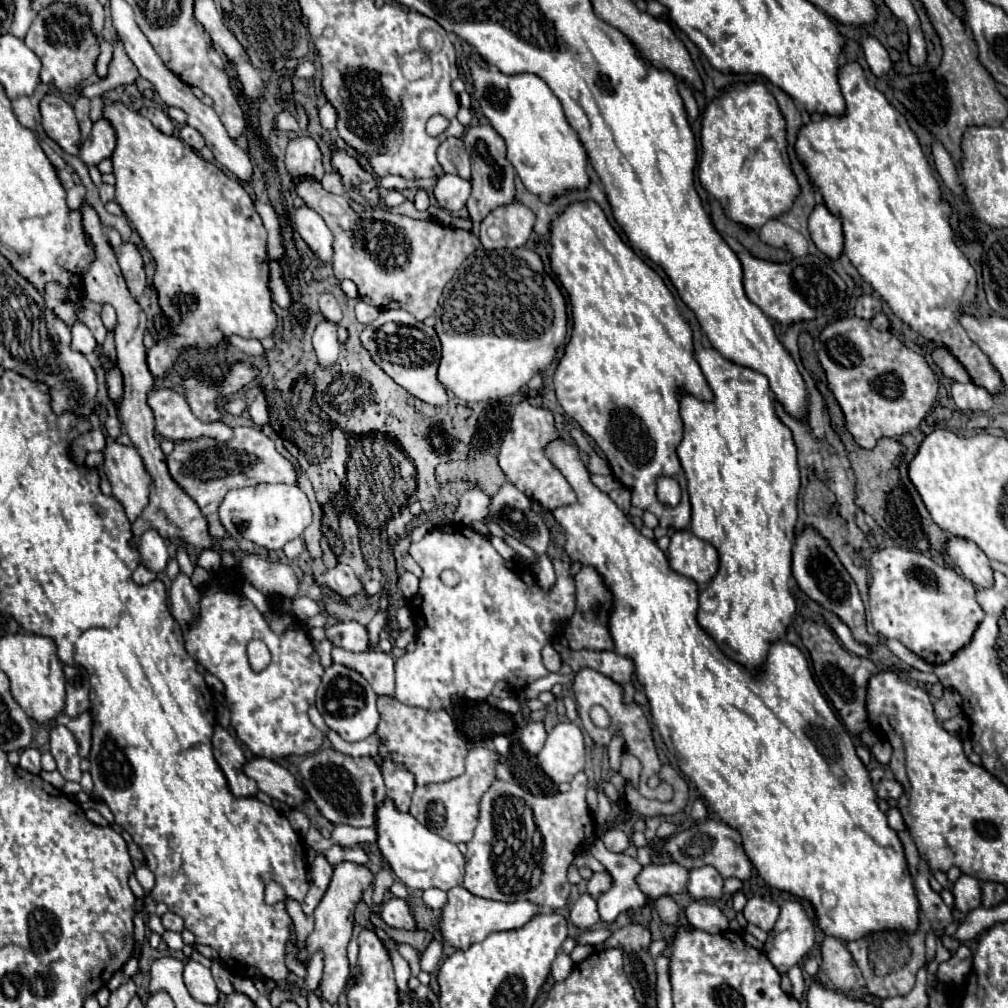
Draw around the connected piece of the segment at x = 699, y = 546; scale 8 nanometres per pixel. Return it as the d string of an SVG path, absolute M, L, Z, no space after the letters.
M683 529L675 531L671 537L669 565L673 571L705 585L719 569L719 555L711 543L695 537L689 529Z

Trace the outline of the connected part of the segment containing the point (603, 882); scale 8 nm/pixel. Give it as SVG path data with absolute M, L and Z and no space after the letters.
M595 871L593 877L591 877L589 883L587 883L587 893L597 899L597 897L599 897L601 893L605 893L609 887L611 887L611 875L609 875L609 871Z

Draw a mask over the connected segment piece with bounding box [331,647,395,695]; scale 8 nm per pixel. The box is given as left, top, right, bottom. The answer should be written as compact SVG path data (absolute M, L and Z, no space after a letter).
M335 647L331 653L333 661L339 661L341 665L347 665L349 669L359 671L375 689L377 695L393 695L395 691L395 667L393 667L393 655L383 651L363 651L353 653Z

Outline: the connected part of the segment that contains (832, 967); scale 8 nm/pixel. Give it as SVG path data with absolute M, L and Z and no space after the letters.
M825 937L825 939L823 939L823 945L821 945L821 955L823 955L821 969L827 973L827 977L831 979L831 983L835 985L837 991L847 993L847 991L851 991L853 987L855 987L855 989L863 989L863 987L865 987L865 979L863 979L863 975L861 975L861 969L857 967L857 963L855 963L855 967L853 967L853 957L851 957L845 941L841 941L841 939L837 939L837 937Z

